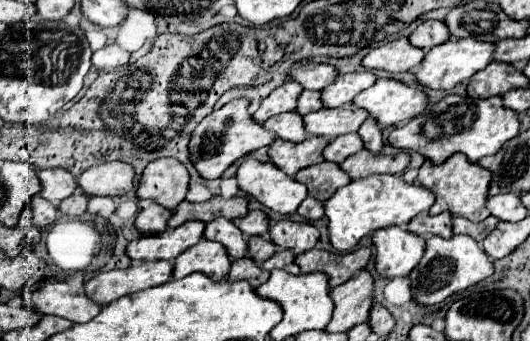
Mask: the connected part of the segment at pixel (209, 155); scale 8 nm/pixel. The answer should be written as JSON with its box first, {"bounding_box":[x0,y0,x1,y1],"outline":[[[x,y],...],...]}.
{"bounding_box":[190,99,274,179],"outline":[[[232,99],[224,107],[212,111],[202,123],[194,129],[190,139],[190,161],[198,169],[200,177],[204,179],[218,179],[236,159],[266,147],[274,141],[274,131],[266,129],[262,123],[254,121],[250,113],[248,99]]]}

